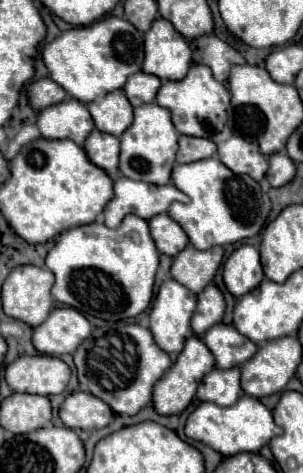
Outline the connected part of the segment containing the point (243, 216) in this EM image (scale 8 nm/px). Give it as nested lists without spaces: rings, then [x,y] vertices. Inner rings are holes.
[[[217,156],[189,164],[177,164],[173,168],[171,180],[183,194],[189,196],[189,202],[173,202],[169,216],[181,224],[189,236],[189,242],[199,250],[217,244],[235,244],[259,234],[271,212],[269,196],[261,190],[261,186],[251,176],[233,174]]]

